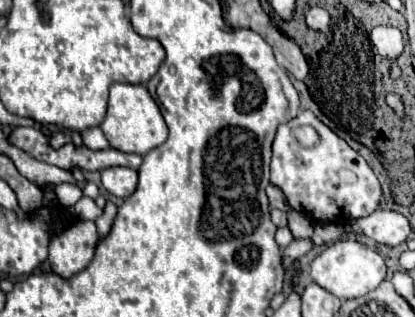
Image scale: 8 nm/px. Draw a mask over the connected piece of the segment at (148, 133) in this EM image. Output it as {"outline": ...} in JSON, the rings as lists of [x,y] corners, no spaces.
{"outline":[[[114,83],[110,87],[108,113],[100,127],[102,127],[110,147],[124,151],[124,153],[136,153],[136,155],[146,155],[154,147],[162,145],[168,137],[168,127],[164,123],[160,107],[150,97],[150,93],[144,85],[132,85],[132,83]]]}

